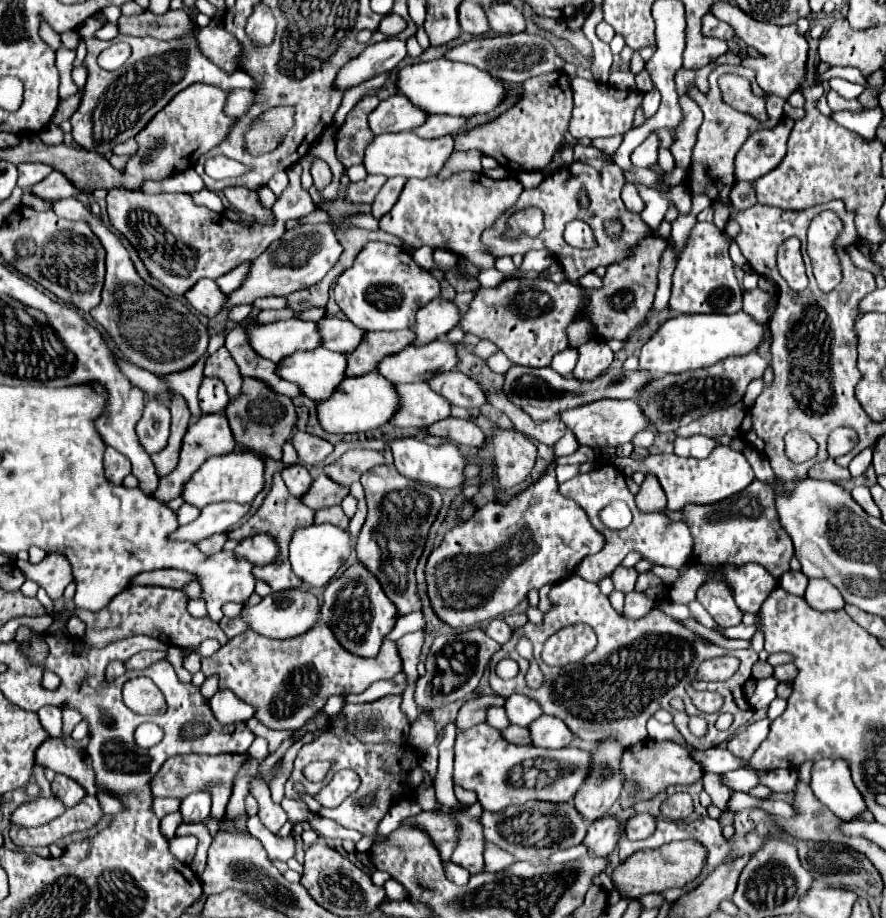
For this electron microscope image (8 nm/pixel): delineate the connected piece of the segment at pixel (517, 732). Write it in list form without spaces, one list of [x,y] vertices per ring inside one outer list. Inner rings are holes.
[[[510,725],[506,727],[504,731],[500,731],[504,735],[504,739],[508,739],[508,743],[516,743],[516,745],[528,745],[530,741],[530,733],[528,729],[524,727],[516,727],[516,725]]]

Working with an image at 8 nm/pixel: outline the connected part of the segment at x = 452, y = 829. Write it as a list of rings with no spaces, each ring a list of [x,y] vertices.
[[[422,811],[420,815],[404,819],[402,825],[410,823],[410,821],[420,823],[420,827],[424,827],[424,831],[428,831],[428,837],[432,837],[432,843],[440,851],[440,857],[444,861],[448,861],[456,847],[458,825],[454,823],[454,819],[448,819],[448,815],[440,815],[440,813],[432,813],[432,811]]]

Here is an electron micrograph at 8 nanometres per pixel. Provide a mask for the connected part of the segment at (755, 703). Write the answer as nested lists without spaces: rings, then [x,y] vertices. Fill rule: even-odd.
[[[774,677],[758,681],[756,683],[756,691],[750,697],[750,705],[754,709],[766,709],[770,705],[770,701],[776,699],[776,685],[778,685],[778,681]]]

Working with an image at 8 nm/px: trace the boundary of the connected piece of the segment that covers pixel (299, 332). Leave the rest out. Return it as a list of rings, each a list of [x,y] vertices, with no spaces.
[[[252,319],[248,321],[246,331],[250,347],[274,363],[292,355],[294,351],[310,351],[320,347],[318,327],[312,321],[288,319],[262,325]]]

